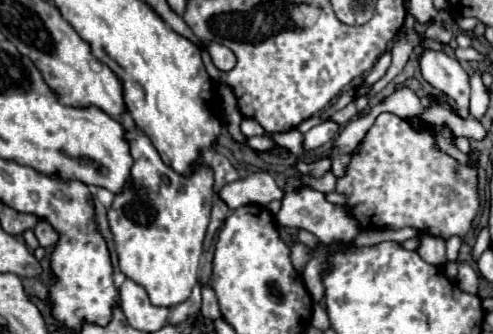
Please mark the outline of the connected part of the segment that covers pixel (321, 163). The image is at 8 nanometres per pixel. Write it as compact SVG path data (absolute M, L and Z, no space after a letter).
M324 158L324 160L318 160L318 162L314 162L314 164L304 164L304 162L298 162L296 164L296 168L302 172L302 174L314 174L316 178L320 178L322 174L326 174L328 170L330 170L330 160L328 158Z

